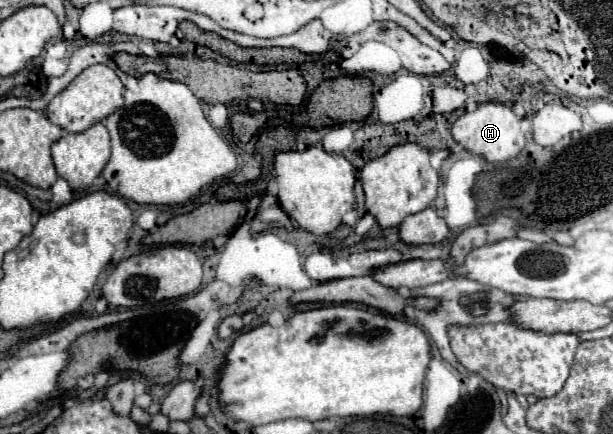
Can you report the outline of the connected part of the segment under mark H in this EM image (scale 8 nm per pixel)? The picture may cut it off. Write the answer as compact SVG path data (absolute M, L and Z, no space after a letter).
M482 103L476 111L458 117L452 125L452 137L466 151L484 157L490 163L506 163L520 155L524 149L524 129L522 121L514 115L510 103Z

